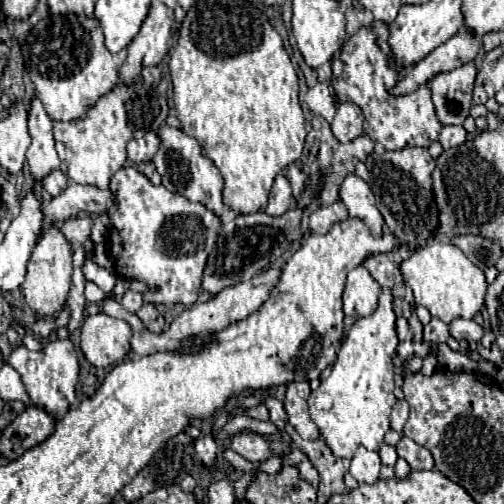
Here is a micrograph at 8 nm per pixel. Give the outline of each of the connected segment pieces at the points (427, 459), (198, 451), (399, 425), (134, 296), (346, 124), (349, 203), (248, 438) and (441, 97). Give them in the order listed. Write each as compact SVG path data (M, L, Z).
M405 436L397 444L397 454L409 462L411 470L433 470L435 466L431 452Z
M203 436L195 440L195 458L205 464L205 466L213 466L215 464L215 452L217 452L217 444L211 436Z
M397 400L397 404L393 406L393 412L391 412L391 428L401 432L405 422L407 422L407 416L409 416L407 400Z
M127 290L125 296L121 298L121 306L123 306L127 312L135 314L135 312L143 306L143 298L141 298L139 292L131 292L131 290Z
M339 104L331 122L331 130L339 142L351 142L363 134L363 114L357 104Z
M349 174L341 186L341 202L349 210L351 218L361 218L373 236L383 234L383 216L375 206L375 196L365 180L355 174Z
M239 432L231 440L231 448L253 464L261 464L269 458L269 444L261 434Z
M467 62L451 72L437 74L431 82L435 112L441 124L463 124L471 108L471 90L477 76L473 62Z

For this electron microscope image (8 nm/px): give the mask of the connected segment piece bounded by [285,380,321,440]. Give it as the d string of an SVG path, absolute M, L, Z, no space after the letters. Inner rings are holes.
M291 382L287 384L287 396L285 396L285 410L289 416L289 424L297 430L297 434L305 440L317 440L319 428L317 424L311 420L309 416L309 406L307 406L307 398L309 398L309 382Z

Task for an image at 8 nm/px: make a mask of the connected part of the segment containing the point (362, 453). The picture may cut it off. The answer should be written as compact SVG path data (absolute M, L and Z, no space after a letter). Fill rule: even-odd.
M363 446L357 448L349 472L357 482L365 482L365 484L373 484L379 480L379 468L381 468L381 458L377 452L371 452Z

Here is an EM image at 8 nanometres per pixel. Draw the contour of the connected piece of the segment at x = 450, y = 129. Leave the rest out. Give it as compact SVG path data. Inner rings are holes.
M443 126L441 134L439 134L439 142L443 146L443 150L453 148L453 146L461 146L467 138L467 132L463 126Z

